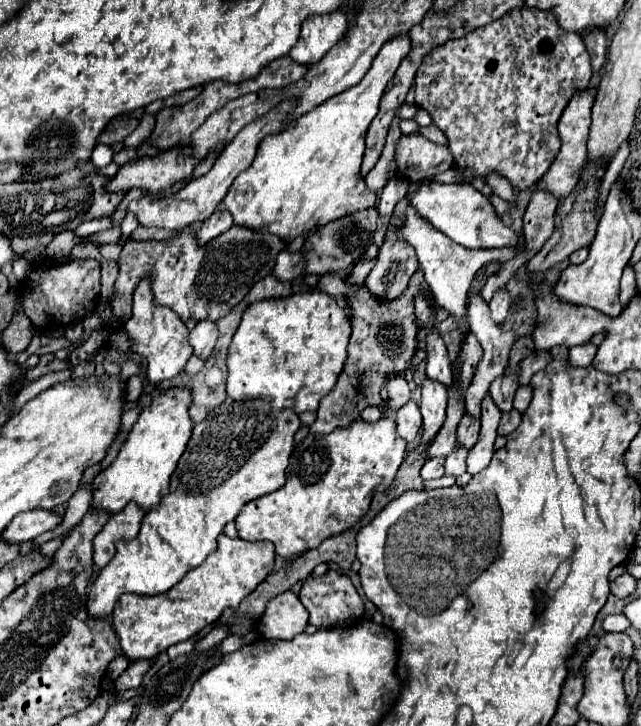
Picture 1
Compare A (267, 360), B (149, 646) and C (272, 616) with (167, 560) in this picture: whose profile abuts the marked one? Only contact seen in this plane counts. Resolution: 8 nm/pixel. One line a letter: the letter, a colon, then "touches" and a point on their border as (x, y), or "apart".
A: touches (250, 399)
B: touches (175, 583)
C: apart

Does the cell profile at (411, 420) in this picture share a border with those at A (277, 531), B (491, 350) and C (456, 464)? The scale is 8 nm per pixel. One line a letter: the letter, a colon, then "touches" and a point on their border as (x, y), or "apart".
A: touches (397, 431)
B: apart
C: apart

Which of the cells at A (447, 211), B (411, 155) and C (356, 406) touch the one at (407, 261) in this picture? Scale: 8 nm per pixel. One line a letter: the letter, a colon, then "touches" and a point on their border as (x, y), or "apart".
A: apart
B: apart
C: touches (397, 297)

